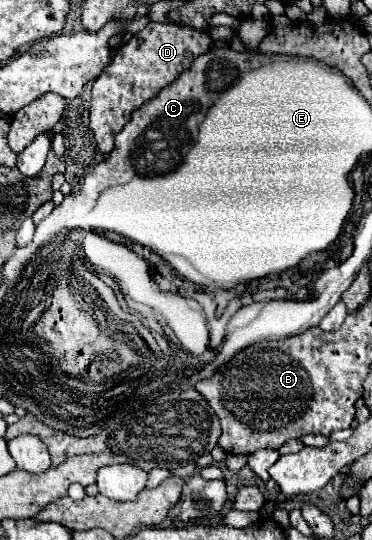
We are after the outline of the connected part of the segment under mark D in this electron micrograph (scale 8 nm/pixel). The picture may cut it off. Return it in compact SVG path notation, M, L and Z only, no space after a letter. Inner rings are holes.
M148 22L140 32L136 32L128 42L124 42L112 62L106 66L106 70L94 80L92 86L92 100L90 100L90 128L94 132L96 144L100 148L102 154L112 152L114 148L114 136L120 128L124 128L124 124L130 120L130 114L140 108L148 98L152 98L158 90L162 90L164 86L168 86L170 82L176 80L176 76L184 70L190 68L190 64L200 56L206 54L212 46L212 38L208 32L204 30L196 30L190 26L176 26L176 24L160 24L160 22Z

